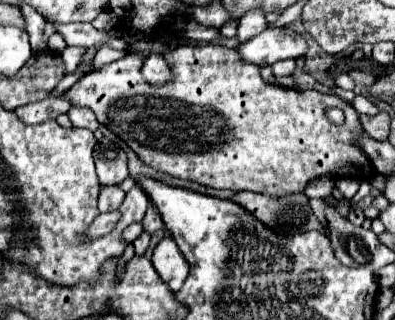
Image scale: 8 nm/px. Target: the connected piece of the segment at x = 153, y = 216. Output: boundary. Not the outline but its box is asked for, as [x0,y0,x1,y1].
[140,204,165,233]

